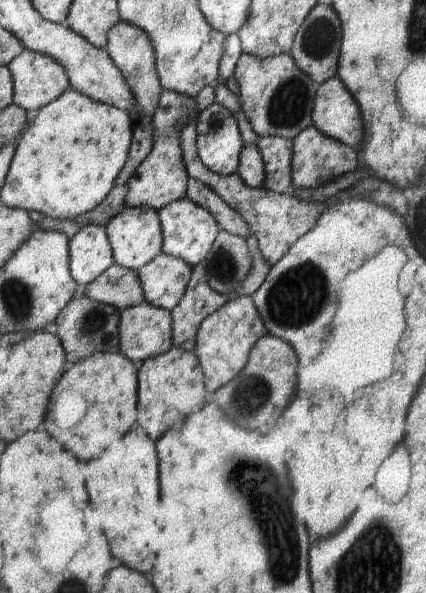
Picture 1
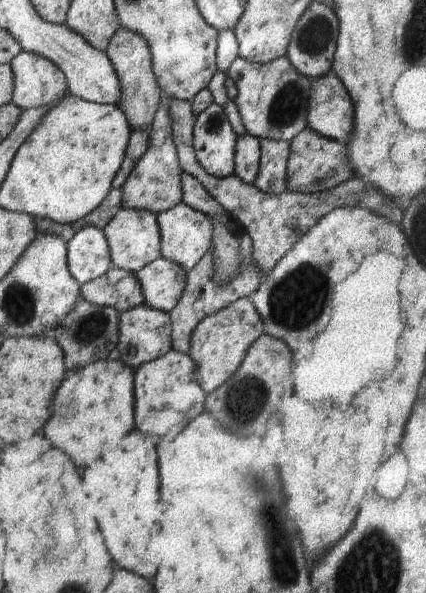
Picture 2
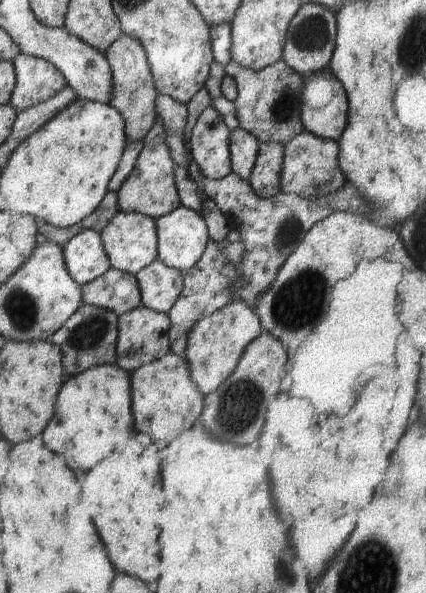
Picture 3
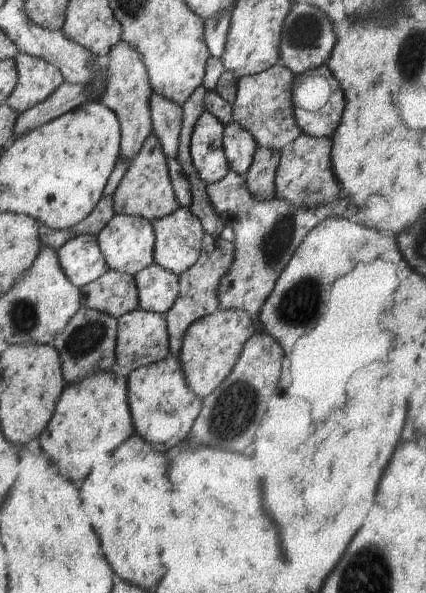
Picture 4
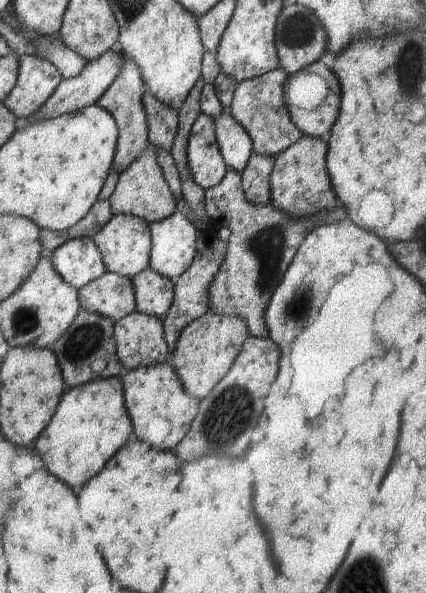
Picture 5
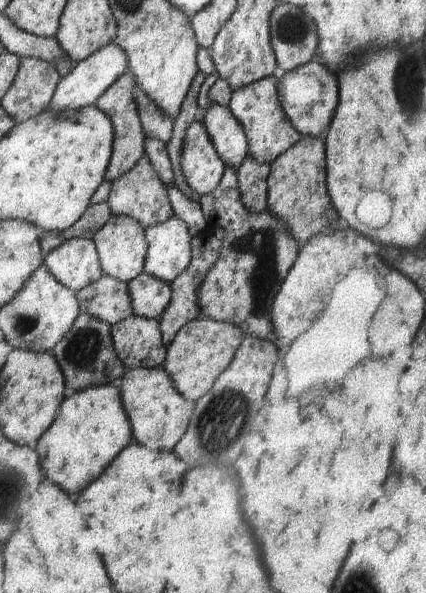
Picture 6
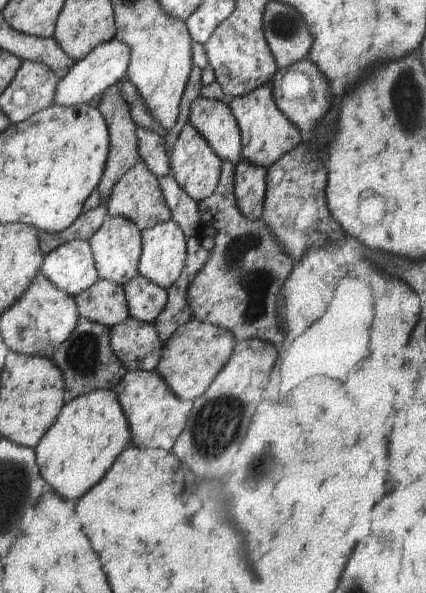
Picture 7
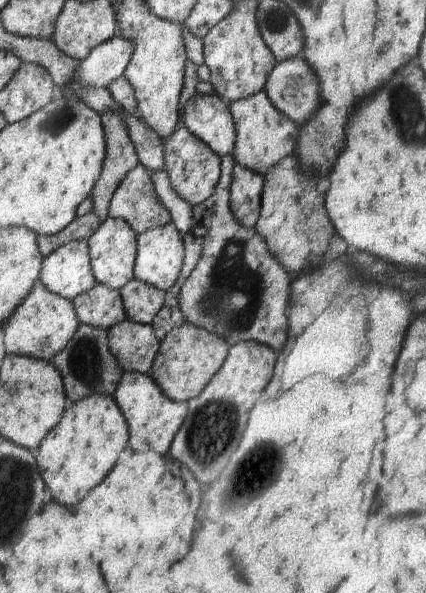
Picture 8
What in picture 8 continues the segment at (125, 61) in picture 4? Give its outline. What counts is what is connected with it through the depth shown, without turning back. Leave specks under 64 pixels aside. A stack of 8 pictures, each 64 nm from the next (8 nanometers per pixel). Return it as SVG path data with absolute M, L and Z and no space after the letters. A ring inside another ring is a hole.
M117 112L102 114L103 126L106 127L107 156L102 177L91 194L93 212L97 212L101 222L110 217L110 206L115 192L122 185L127 174L135 170L141 159L135 143L131 140L127 123Z

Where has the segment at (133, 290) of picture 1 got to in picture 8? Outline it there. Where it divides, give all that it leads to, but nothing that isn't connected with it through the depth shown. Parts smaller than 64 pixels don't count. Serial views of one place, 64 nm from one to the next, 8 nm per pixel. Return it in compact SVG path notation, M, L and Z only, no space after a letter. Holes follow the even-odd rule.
M97 283L89 292L72 300L81 324L109 330L128 319L120 290Z

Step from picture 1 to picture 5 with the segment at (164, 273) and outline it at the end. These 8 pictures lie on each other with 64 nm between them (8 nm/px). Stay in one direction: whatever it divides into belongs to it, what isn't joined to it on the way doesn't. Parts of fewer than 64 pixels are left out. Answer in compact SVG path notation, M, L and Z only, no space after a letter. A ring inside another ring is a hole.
M149 267L132 279L135 285L137 312L165 318L175 300L175 283Z

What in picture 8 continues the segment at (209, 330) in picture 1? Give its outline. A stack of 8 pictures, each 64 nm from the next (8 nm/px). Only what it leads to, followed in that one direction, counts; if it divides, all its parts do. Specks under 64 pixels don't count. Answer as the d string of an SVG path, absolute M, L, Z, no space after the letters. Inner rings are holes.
M185 323L167 334L162 342L162 349L155 358L151 378L162 386L163 392L177 402L188 403L197 398L212 378L222 369L230 353L231 345L223 336L211 334L195 324Z

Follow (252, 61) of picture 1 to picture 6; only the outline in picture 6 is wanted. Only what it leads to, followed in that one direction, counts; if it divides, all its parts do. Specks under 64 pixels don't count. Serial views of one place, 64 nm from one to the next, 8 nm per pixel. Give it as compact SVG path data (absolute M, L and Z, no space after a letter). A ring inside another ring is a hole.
M281 72L273 74L261 82L245 86L243 90L234 91L231 104L228 106L242 124L245 136L249 140L249 154L257 162L271 164L287 150L291 150L303 137L284 109L280 74Z

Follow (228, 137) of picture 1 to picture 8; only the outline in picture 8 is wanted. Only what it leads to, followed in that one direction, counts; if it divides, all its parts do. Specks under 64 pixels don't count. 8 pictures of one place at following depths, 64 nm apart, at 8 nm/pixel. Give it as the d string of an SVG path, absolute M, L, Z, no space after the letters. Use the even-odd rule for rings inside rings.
M180 125L165 141L165 171L170 186L180 198L192 207L200 205L215 194L222 177L222 157L189 128Z

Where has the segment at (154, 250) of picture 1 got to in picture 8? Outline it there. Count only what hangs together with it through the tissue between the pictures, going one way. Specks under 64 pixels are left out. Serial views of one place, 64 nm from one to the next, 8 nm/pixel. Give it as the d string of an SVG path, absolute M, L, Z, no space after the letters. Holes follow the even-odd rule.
M109 217L99 230L88 240L91 264L99 284L107 284L113 290L120 290L135 279L135 262L138 254L138 234L130 222Z

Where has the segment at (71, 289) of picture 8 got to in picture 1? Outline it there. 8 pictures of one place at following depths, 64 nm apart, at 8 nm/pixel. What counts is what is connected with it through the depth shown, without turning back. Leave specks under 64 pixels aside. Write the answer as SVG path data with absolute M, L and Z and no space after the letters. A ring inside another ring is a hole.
M87 225L70 239L71 274L84 288L97 280L116 262L106 228Z

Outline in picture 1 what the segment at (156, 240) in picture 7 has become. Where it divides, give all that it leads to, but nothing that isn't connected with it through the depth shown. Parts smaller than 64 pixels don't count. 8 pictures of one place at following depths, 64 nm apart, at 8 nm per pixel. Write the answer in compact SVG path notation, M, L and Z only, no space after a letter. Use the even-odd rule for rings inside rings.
M183 198L159 211L162 218L164 232L163 252L185 260L189 266L197 266L203 262L214 248L215 240L222 228L219 226L215 215L203 206L197 206L191 198Z

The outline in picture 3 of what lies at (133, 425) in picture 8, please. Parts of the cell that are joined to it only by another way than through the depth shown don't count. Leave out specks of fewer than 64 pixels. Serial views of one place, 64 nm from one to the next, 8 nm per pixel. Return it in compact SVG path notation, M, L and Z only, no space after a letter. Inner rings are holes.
M167 354L161 360L143 365L133 376L133 406L137 430L149 434L159 444L173 442L179 434L189 430L203 414L206 396L191 378L190 362L185 355ZM145 418L145 420L143 420Z

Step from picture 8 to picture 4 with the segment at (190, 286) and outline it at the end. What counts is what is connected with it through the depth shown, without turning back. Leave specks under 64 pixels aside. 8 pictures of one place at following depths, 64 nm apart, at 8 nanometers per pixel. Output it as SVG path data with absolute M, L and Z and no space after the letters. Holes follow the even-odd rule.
M233 168L223 180L208 184L206 188L215 212L221 216L225 226L231 226L235 235L233 266L223 276L217 290L217 296L221 300L220 310L246 310L254 318L255 326L258 327L257 333L261 334L266 332L259 318L263 306L270 300L269 296L278 285L283 270L290 265L291 259L311 230L327 222L328 218L348 218L351 222L361 222L357 220L359 208L345 194L341 193L335 202L308 209L297 208L280 198L259 200L247 188L246 177Z

